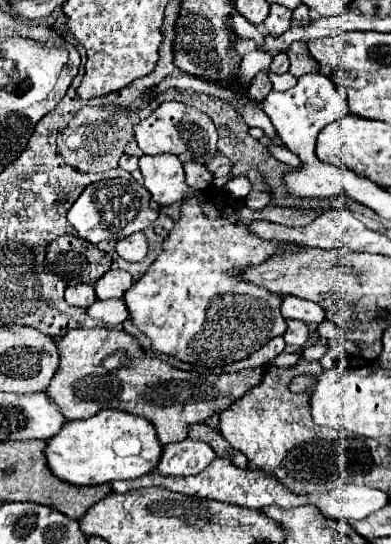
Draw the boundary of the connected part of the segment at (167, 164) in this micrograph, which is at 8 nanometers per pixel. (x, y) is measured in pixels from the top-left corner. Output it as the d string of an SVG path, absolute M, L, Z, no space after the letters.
M174 154L140 156L140 170L144 176L144 186L158 206L170 206L184 198L197 197L201 200L208 219L221 217L221 213L207 200L202 191L196 191L184 182L182 162Z

